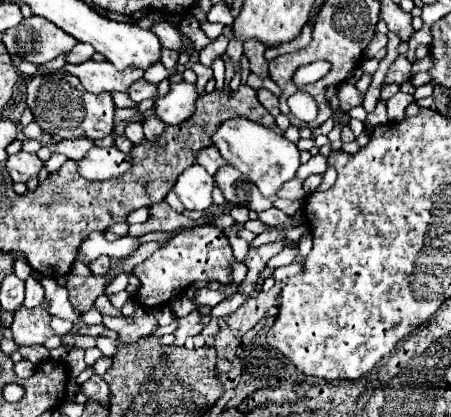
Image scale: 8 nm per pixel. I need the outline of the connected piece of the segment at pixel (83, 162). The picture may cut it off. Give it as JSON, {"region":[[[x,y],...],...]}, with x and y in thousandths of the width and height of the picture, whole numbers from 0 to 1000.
{"region":[[[204,353],[177,386],[173,410],[186,429],[204,434],[231,434],[253,429],[257,420],[271,420],[293,396],[293,381],[284,381],[279,367],[266,367],[257,353]]]}

